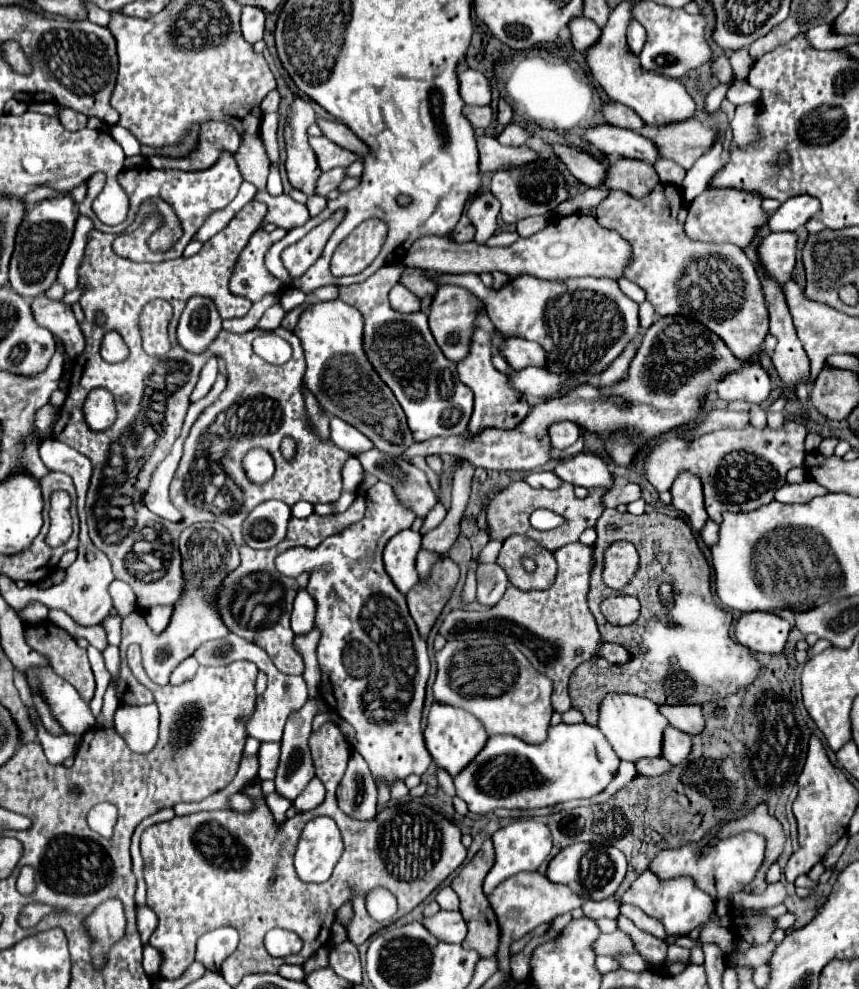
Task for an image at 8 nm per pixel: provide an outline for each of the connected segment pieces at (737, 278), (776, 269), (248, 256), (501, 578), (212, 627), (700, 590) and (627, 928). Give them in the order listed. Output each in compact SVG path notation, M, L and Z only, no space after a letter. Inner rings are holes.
M663 183L643 199L609 191L609 197L597 207L597 221L631 243L633 261L625 269L625 277L647 293L647 301L657 315L693 317L717 333L737 359L759 359L763 339L769 333L769 307L765 305L753 261L735 245L711 245L687 239L683 225L677 221L681 205L679 189Z
M769 233L761 239L757 247L757 257L761 259L761 267L773 277L773 281L789 281L791 271L795 267L795 251L797 251L797 233Z
M277 229L273 233L267 231L257 231L247 247L241 251L239 261L233 269L231 275L231 291L235 295L241 295L249 301L259 301L263 295L267 293L277 293L281 291L285 285L281 281L277 281L277 277L273 277L263 263L263 257L267 253L267 249L285 237L285 229Z
M497 563L477 565L477 601L481 605L493 607L499 603L507 589L507 575Z
M195 523L181 533L179 549L181 549L181 557L183 557L183 573L185 573L187 585L185 585L185 595L181 597L181 601L175 603L169 627L161 635L155 635L155 633L151 633L145 619L139 617L139 613L131 613L122 621L121 645L119 645L121 671L119 671L119 683L117 683L117 697L123 705L153 703L153 695L145 687L137 685L137 679L131 675L131 671L127 667L125 651L131 643L137 643L141 647L143 667L145 667L149 679L157 685L167 685L171 671L183 659L193 655L193 651L201 643L211 641L211 639L221 639L229 633L229 629L223 625L223 621L219 619L219 615L213 607L213 597L215 597L217 587L221 585L223 577L227 577L227 573L231 573L239 565L239 551L231 539L231 533L221 523Z
M605 509L603 515L597 519L595 529L597 529L597 541L593 545L595 567L591 571L591 585L589 585L589 593L587 593L591 613L595 615L603 633L607 633L605 629L613 629L613 627L605 627L605 625L611 625L611 623L599 611L599 603L615 593L613 589L605 587L603 581L601 581L601 561L603 561L603 551L613 541L623 539L623 541L631 541L637 547L639 557L641 557L639 573L623 589L623 595L635 595L637 599L641 599L641 615L635 623L625 627L627 631L623 629L623 633L621 633L619 627L617 627L617 631L613 629L615 635L611 635L611 637L617 637L617 643L621 643L631 655L631 659L625 665L613 665L613 677L615 677L613 683L603 685L605 681L599 681L595 675L591 675L589 667L579 667L573 673L573 677L569 679L569 697L571 697L573 709L583 713L585 723L589 723L589 725L597 723L597 707L599 707L601 699L611 691L633 693L633 695L639 695L639 697L647 697L657 705L693 705L693 703L705 703L705 701L735 693L737 689L747 687L755 679L755 675L759 671L759 663L753 659L753 655L747 647L743 647L743 645L739 645L731 639L731 635L729 635L731 621L733 621L731 611L721 607L717 603L717 599L713 597L709 563L707 563L705 555L701 553L701 549L697 547L693 531L689 529L689 525L683 519L673 519L673 517L667 517L663 513L651 513L651 515L643 513L643 515L637 517L637 515L631 515L631 513L619 513L617 509ZM609 525L617 525L619 529L609 531ZM663 581L671 581L673 587L675 587L675 607L671 611L665 611L661 601L659 601L657 591L659 591L659 585Z
M619 917L619 929L625 931L627 935L631 935L631 939L635 941L635 947L639 951L639 955L649 961L651 965L663 965L665 955L667 955L667 943L663 939L657 939L641 929L637 929L627 917Z

